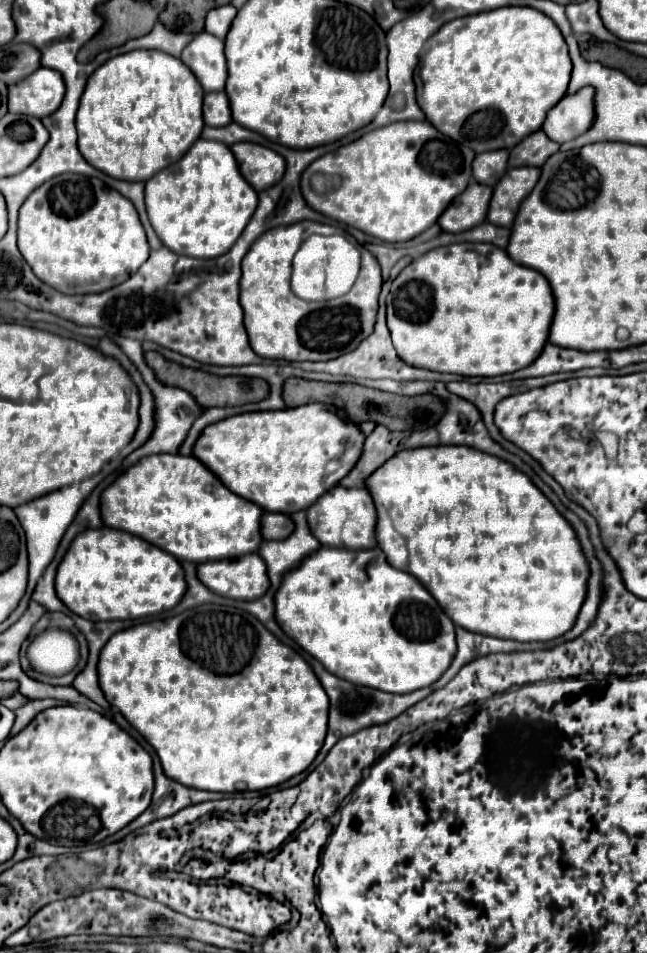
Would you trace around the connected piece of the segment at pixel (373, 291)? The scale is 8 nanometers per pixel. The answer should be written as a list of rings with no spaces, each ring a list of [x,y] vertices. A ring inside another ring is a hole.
[[[301,221],[287,227],[275,227],[263,233],[243,257],[241,307],[251,349],[265,359],[283,361],[329,361],[353,351],[371,335],[377,317],[377,297],[381,293],[381,269],[377,259],[361,249],[361,271],[353,289],[331,301],[303,301],[291,291],[291,261],[301,243],[313,233],[327,233],[329,225]]]

